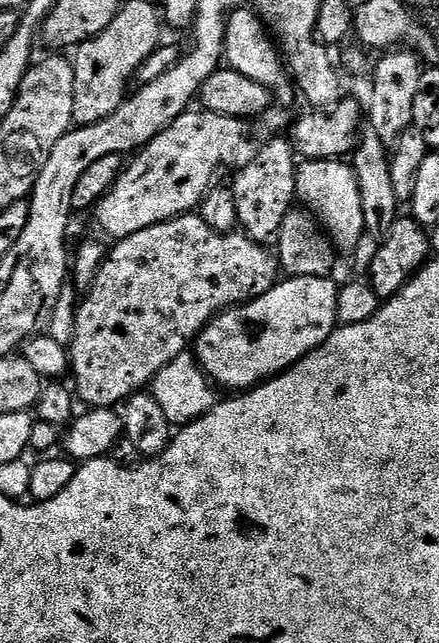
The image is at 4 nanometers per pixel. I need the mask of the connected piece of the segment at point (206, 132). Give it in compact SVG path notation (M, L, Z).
M203 110L184 112L145 148L135 153L136 161L125 167L116 179L116 185L96 205L97 226L112 236L113 241L118 241L176 216L195 213L206 193L214 187L215 180L212 179L216 171L223 164L235 169L249 155L248 126L245 121L226 114Z

